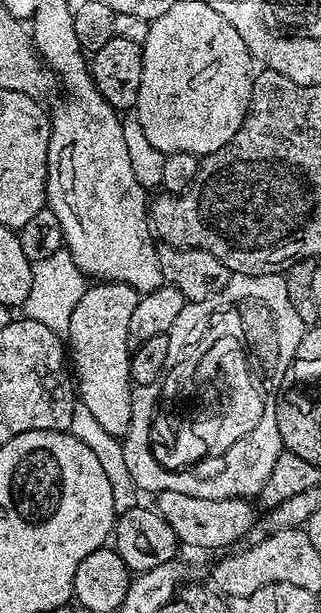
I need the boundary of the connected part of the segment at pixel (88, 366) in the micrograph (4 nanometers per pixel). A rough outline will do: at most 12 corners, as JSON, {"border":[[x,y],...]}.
{"border":[[98,281],[71,312],[80,405],[131,420],[131,315],[139,295]]}

